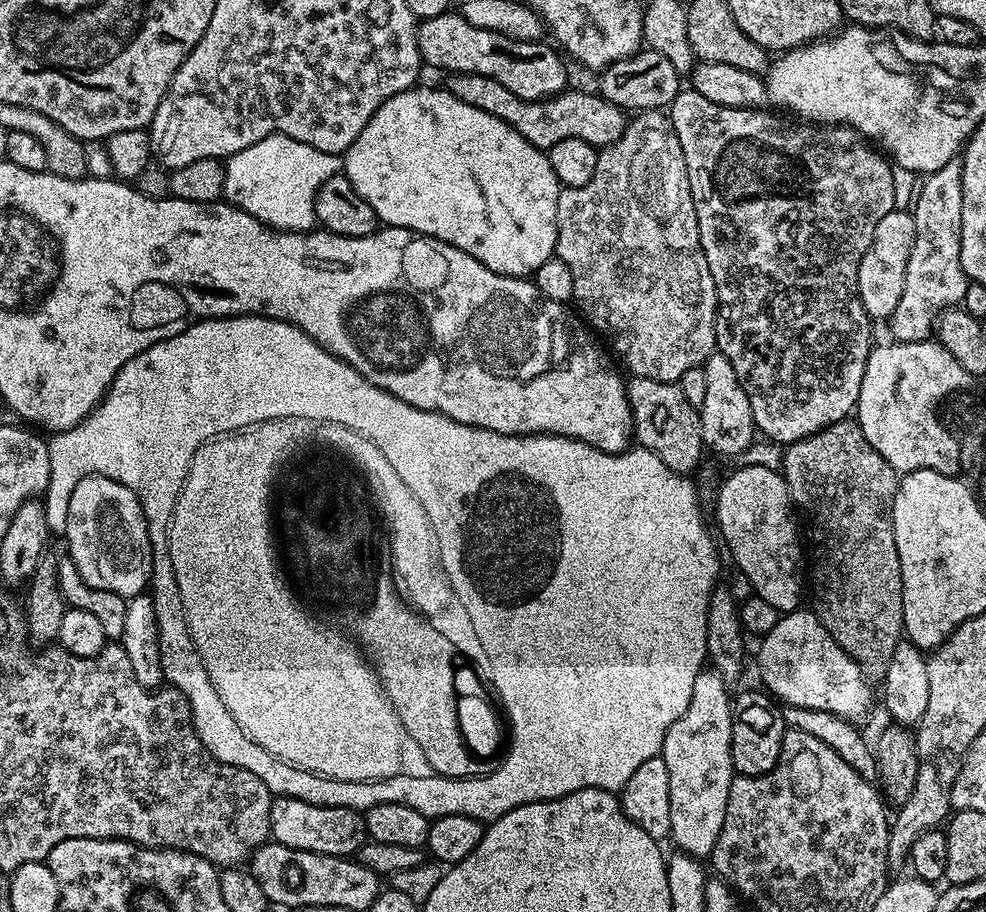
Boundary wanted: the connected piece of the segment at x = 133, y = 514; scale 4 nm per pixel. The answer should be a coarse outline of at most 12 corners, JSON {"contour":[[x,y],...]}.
{"contour":[[122,482],[74,486],[63,535],[78,574],[139,596],[152,578],[140,499]]}

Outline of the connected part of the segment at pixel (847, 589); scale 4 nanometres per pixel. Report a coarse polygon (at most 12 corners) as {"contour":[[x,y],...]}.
{"contour":[[852,418],[783,449],[810,600],[883,681],[904,636],[898,473]]}

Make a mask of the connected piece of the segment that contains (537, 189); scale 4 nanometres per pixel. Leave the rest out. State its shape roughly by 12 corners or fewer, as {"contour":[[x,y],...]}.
{"contour":[[443,87],[342,172],[390,228],[500,276],[555,253],[547,151]]}

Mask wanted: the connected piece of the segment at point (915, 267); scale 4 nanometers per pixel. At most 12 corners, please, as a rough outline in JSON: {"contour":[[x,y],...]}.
{"contour":[[962,166],[927,173],[911,209],[893,341],[963,305]]}

